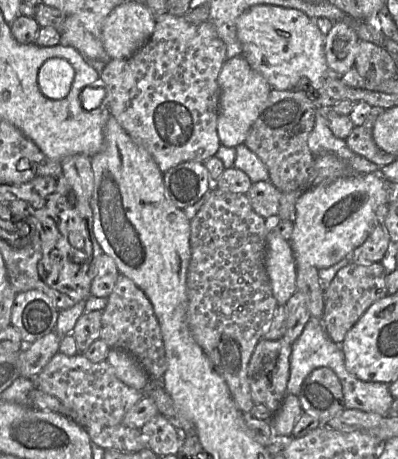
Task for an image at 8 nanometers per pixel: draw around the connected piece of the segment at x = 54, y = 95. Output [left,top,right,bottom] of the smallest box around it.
[38,58,74,100]

